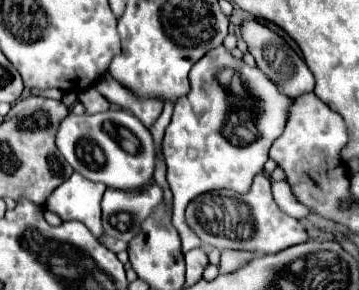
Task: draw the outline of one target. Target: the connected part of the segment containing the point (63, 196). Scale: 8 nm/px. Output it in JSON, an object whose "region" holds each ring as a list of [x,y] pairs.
{"region":[[[74,172],[56,192],[50,194],[46,202],[46,210],[56,212],[62,220],[80,220],[88,226],[88,230],[98,238],[102,230],[100,220],[100,200],[106,186],[88,182],[84,176]]]}

